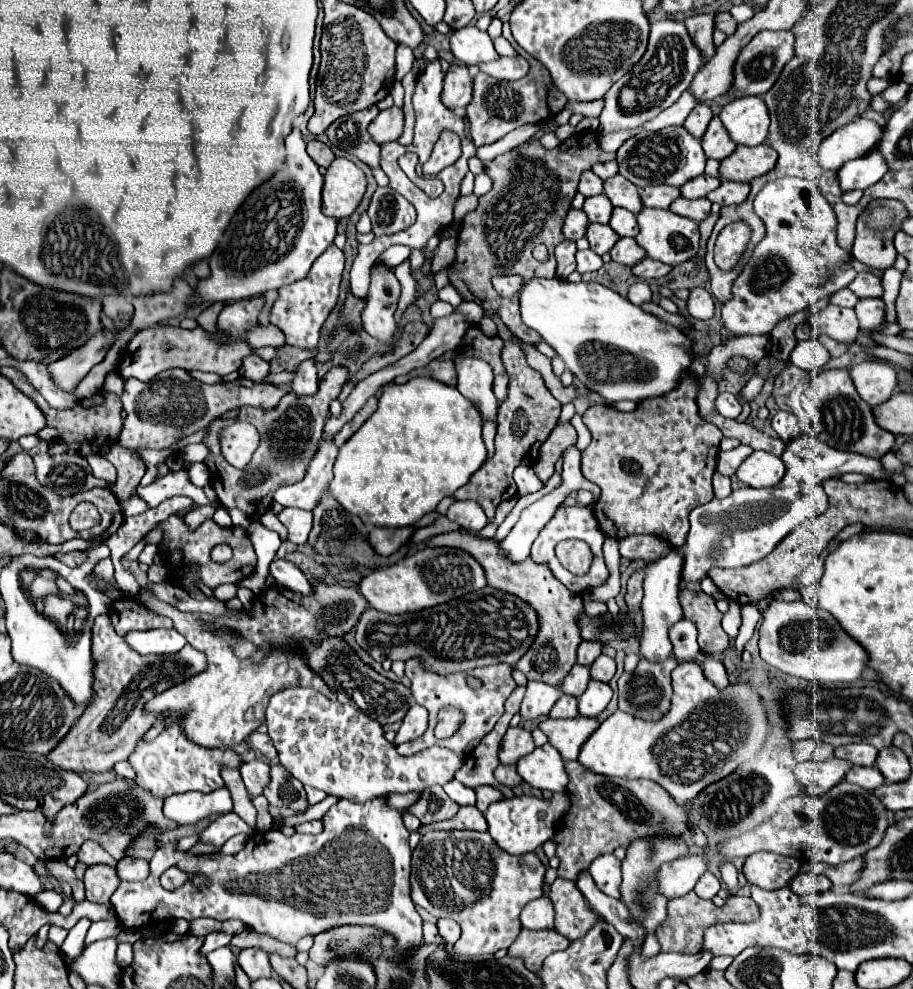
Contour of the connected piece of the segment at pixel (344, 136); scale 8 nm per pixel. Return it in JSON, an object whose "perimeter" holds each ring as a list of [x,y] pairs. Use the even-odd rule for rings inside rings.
{"perimeter":[[[376,106],[360,110],[332,122],[328,140],[332,146],[360,158],[370,168],[380,168],[380,144],[368,136],[368,124],[376,118]]]}

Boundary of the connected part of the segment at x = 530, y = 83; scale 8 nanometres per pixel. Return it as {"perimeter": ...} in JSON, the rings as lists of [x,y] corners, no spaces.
{"perimeter":[[[508,22],[503,23],[502,36],[510,38],[510,43],[518,54],[530,62],[530,72],[528,72],[528,76],[514,80],[514,82],[496,80],[488,74],[478,74],[474,78],[474,96],[472,96],[470,104],[466,106],[466,116],[470,122],[470,136],[472,136],[474,146],[494,144],[496,140],[504,138],[510,130],[514,130],[518,126],[538,124],[540,120],[546,120],[546,118],[558,114],[566,104],[566,98],[554,88],[554,84],[548,76],[548,70],[516,43]]]}

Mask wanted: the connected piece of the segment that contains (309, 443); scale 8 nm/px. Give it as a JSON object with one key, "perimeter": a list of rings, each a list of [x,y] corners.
{"perimeter":[[[334,366],[320,380],[320,390],[314,396],[286,394],[280,400],[280,404],[272,410],[244,406],[238,414],[238,420],[250,422],[260,432],[260,446],[244,470],[230,466],[222,456],[222,448],[220,448],[220,440],[218,440],[218,428],[222,428],[222,418],[210,424],[208,434],[204,438],[204,442],[210,446],[210,454],[204,460],[204,464],[212,470],[212,486],[218,494],[218,500],[222,506],[240,508],[250,520],[260,520],[260,516],[264,516],[264,512],[270,510],[272,494],[276,492],[276,488],[284,486],[286,482],[296,482],[296,480],[304,478],[308,462],[312,460],[312,456],[318,448],[316,444],[320,442],[324,422],[330,416],[328,406],[332,400],[338,398],[342,386],[348,382],[348,376],[350,376],[348,368]]]}

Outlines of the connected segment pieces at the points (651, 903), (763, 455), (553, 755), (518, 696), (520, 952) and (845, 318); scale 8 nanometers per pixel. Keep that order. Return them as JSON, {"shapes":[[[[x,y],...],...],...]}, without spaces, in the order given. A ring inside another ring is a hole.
{"shapes":[[[[648,836],[640,840],[632,840],[632,846],[626,848],[626,858],[622,860],[622,884],[620,884],[620,900],[626,904],[630,912],[630,920],[636,920],[646,934],[656,932],[664,920],[668,920],[668,908],[664,896],[656,892],[656,872],[660,864],[668,860],[676,860],[688,854],[688,840],[686,836]]],[[[760,450],[740,464],[736,476],[750,488],[768,488],[776,486],[782,480],[784,472],[786,466],[778,456]]],[[[552,744],[538,746],[534,752],[522,756],[516,764],[518,774],[534,788],[562,792],[568,784],[568,774],[564,770],[564,762],[560,752]]],[[[518,686],[512,694],[510,694],[510,698],[506,700],[506,710],[504,710],[504,714],[502,714],[502,718],[496,722],[496,726],[494,726],[494,730],[488,734],[488,736],[484,736],[482,738],[482,742],[466,756],[466,760],[464,760],[464,764],[462,764],[462,768],[456,772],[456,780],[458,782],[462,782],[462,784],[466,784],[466,786],[470,786],[470,788],[476,788],[476,786],[484,786],[484,784],[496,784],[496,786],[500,786],[498,782],[496,782],[496,778],[494,778],[494,770],[496,770],[496,766],[500,764],[500,760],[498,760],[498,748],[500,748],[500,742],[502,742],[502,736],[506,734],[506,730],[508,730],[508,726],[510,726],[510,720],[512,720],[512,716],[520,710],[520,704],[522,704],[522,698],[524,698],[524,686]]],[[[522,930],[516,942],[508,948],[508,956],[522,958],[532,972],[540,972],[544,960],[562,948],[568,948],[568,938],[556,930]]],[[[828,304],[824,310],[816,310],[810,320],[818,332],[824,332],[836,342],[842,342],[848,346],[854,344],[860,334],[856,312],[850,308]]]]}

